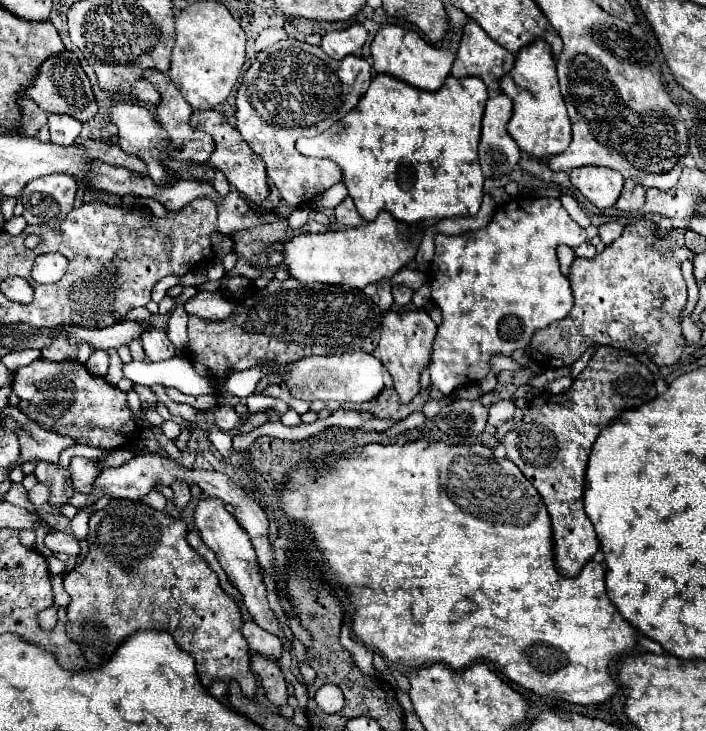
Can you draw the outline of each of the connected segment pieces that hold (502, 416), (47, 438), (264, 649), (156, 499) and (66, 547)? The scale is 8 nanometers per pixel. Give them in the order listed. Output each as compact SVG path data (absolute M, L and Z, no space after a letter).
M498 401L498 403L494 403L492 407L490 407L490 417L488 417L488 423L490 425L494 425L494 427L500 427L500 425L504 425L506 421L510 421L512 419L512 415L514 415L514 401Z
M8 405L2 409L4 417L10 417L18 425L18 443L20 443L20 455L22 461L28 459L42 459L50 463L58 463L60 451L74 445L74 439L58 435L54 431L46 431L40 425L36 425L32 419L28 419L20 409Z
M246 621L242 627L242 635L246 637L252 651L276 661L282 655L282 643L276 635L260 629L254 621Z
M152 491L152 493L148 493L146 497L142 497L142 503L150 505L150 507L154 507L154 509L158 509L158 511L164 511L164 507L166 507L166 497L164 497L162 493L158 493L158 491Z
M52 531L46 535L44 539L46 547L54 553L64 553L68 557L78 557L80 555L80 547L78 547L78 539L70 533L62 533L62 531Z

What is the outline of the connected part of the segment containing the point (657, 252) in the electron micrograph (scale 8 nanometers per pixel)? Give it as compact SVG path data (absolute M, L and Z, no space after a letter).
M630 223L624 233L608 245L594 259L576 259L570 267L570 287L574 295L574 307L566 319L536 331L530 343L530 357L544 369L572 365L590 345L610 345L634 353L648 353L656 365L674 365L684 349L680 311L686 303L686 281L682 277L682 261L690 257L690 249L684 245L684 229L672 229L666 239L656 237L654 223Z

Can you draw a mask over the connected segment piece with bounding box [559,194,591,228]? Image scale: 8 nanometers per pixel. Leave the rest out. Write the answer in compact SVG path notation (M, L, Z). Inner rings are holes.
M562 194L559 199L570 217L572 217L572 219L574 219L582 228L591 225L590 217L584 212L573 196Z

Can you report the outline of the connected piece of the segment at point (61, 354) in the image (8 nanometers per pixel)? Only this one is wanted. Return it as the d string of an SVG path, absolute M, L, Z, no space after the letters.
M60 337L48 349L42 349L42 357L48 361L76 359L76 353L78 353L78 345L76 345L76 349L72 349L72 345L68 345L68 341L60 341Z

